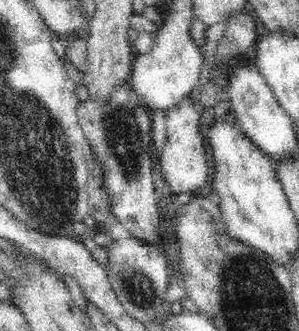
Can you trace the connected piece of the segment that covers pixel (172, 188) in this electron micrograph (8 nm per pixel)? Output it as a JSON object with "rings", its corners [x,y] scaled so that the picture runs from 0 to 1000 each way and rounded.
{"rings":[[[625,290],[585,323],[555,338],[555,417],[545,468],[538,468],[535,514],[565,550],[562,580],[645,583],[686,565],[699,547],[709,502],[692,480],[692,417],[672,396],[672,338],[652,305]]]}

